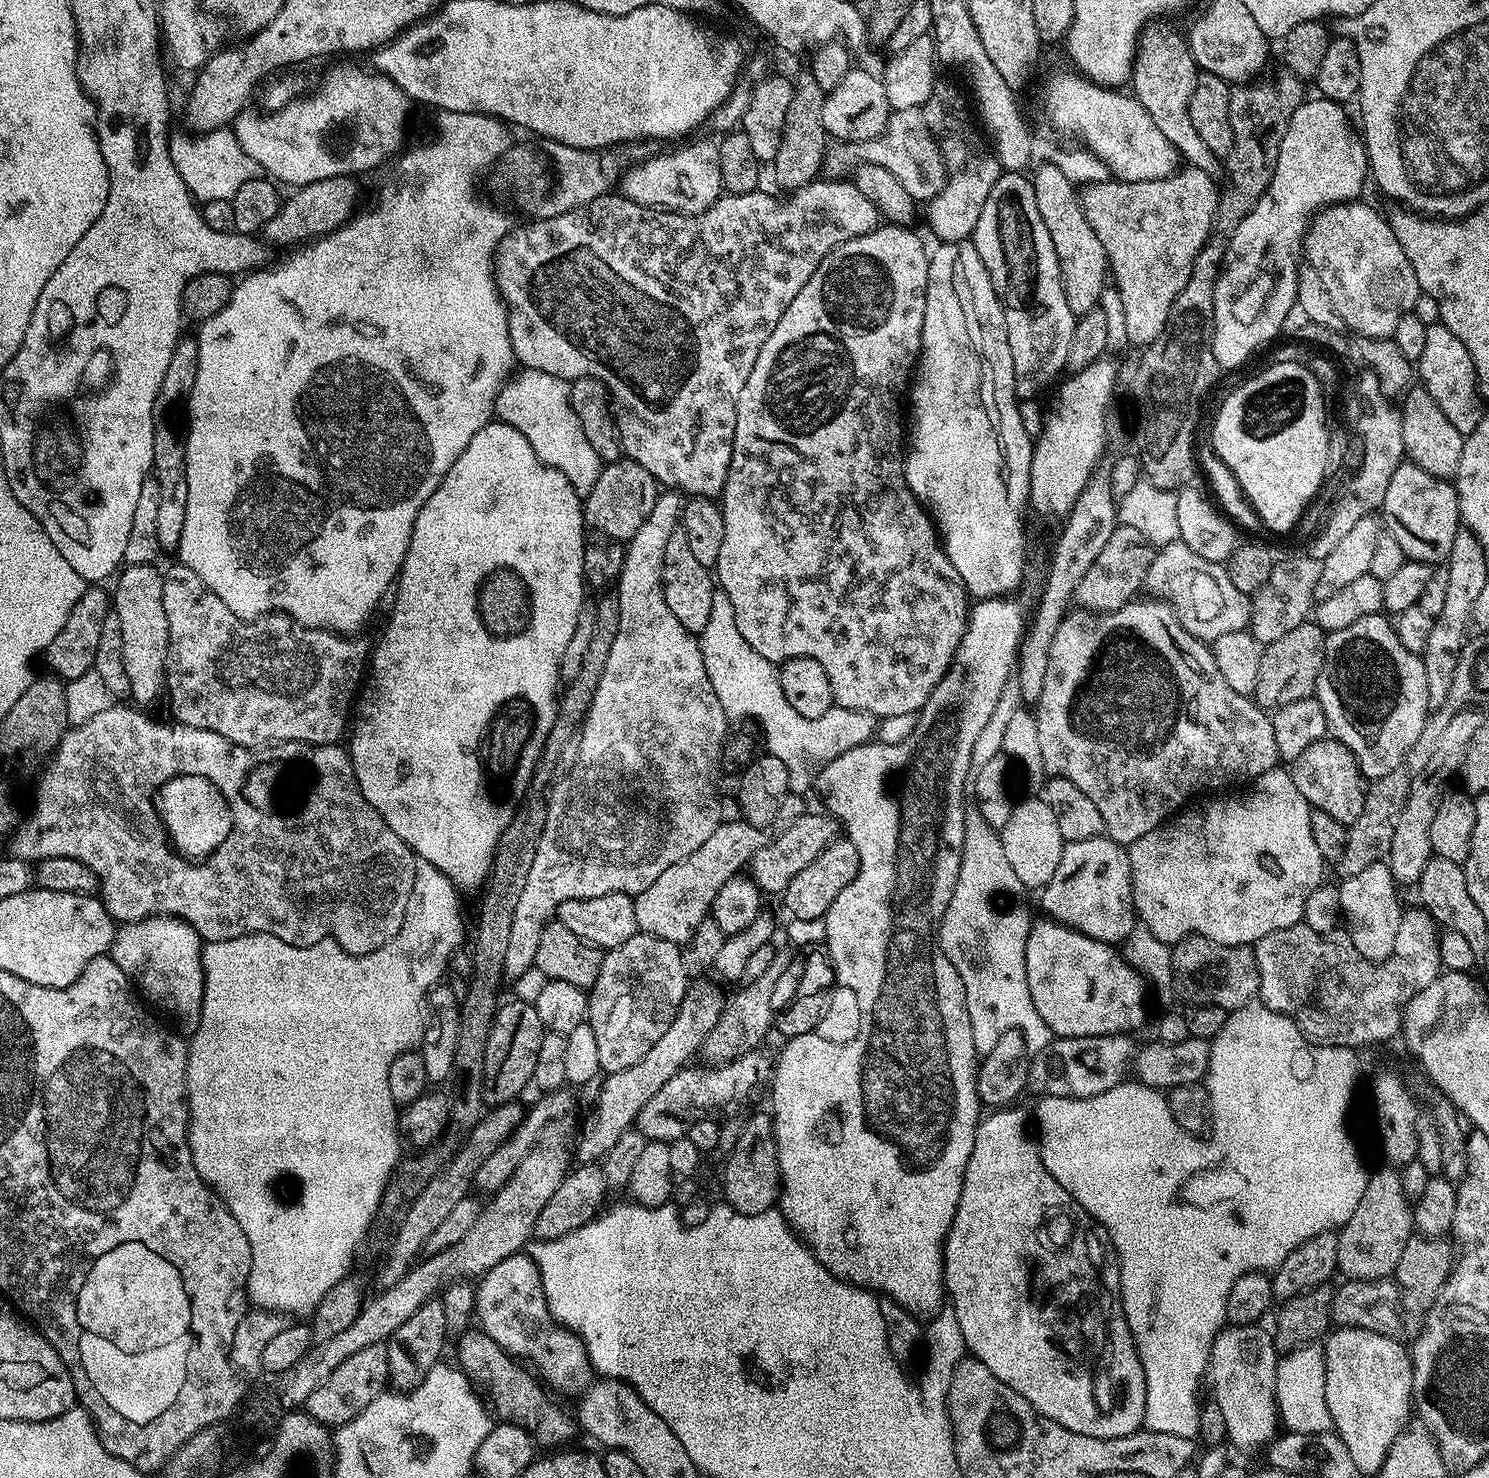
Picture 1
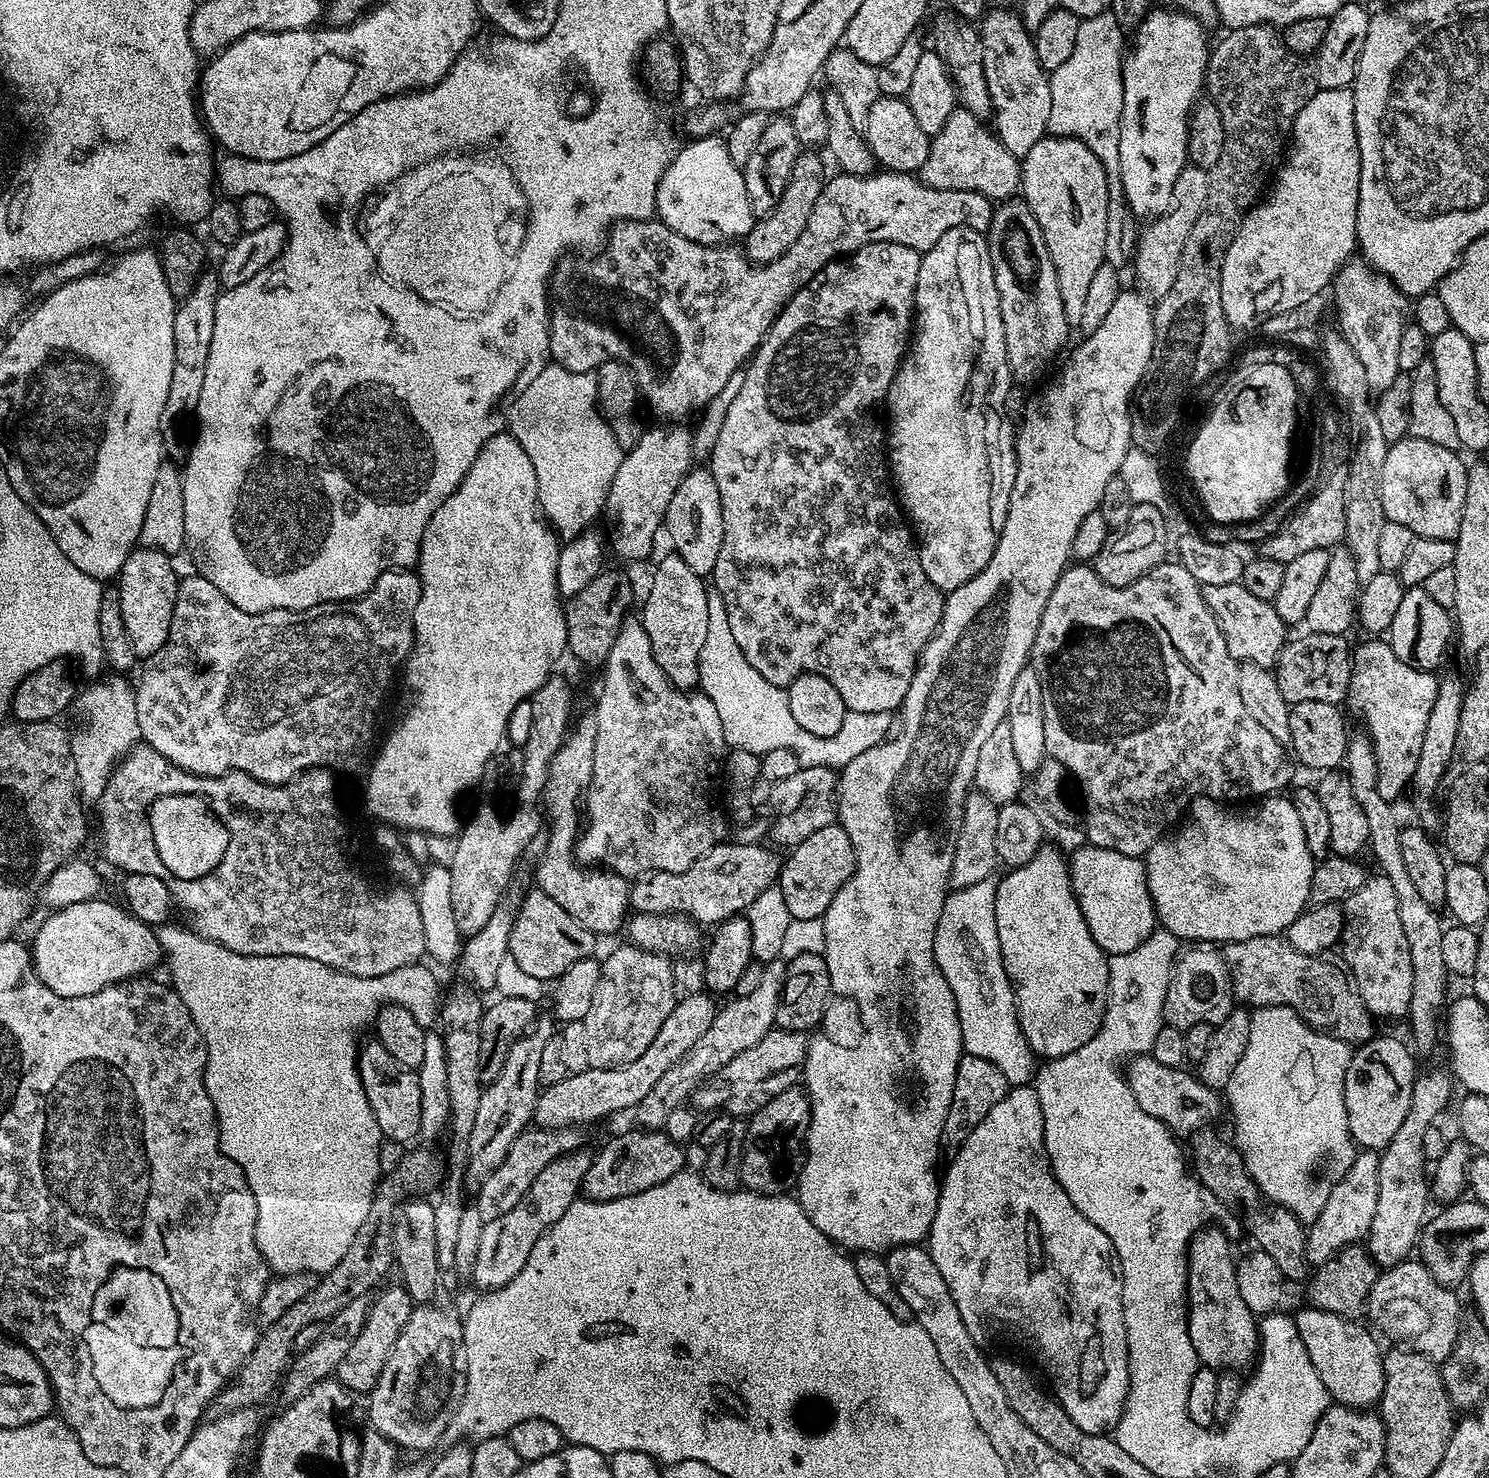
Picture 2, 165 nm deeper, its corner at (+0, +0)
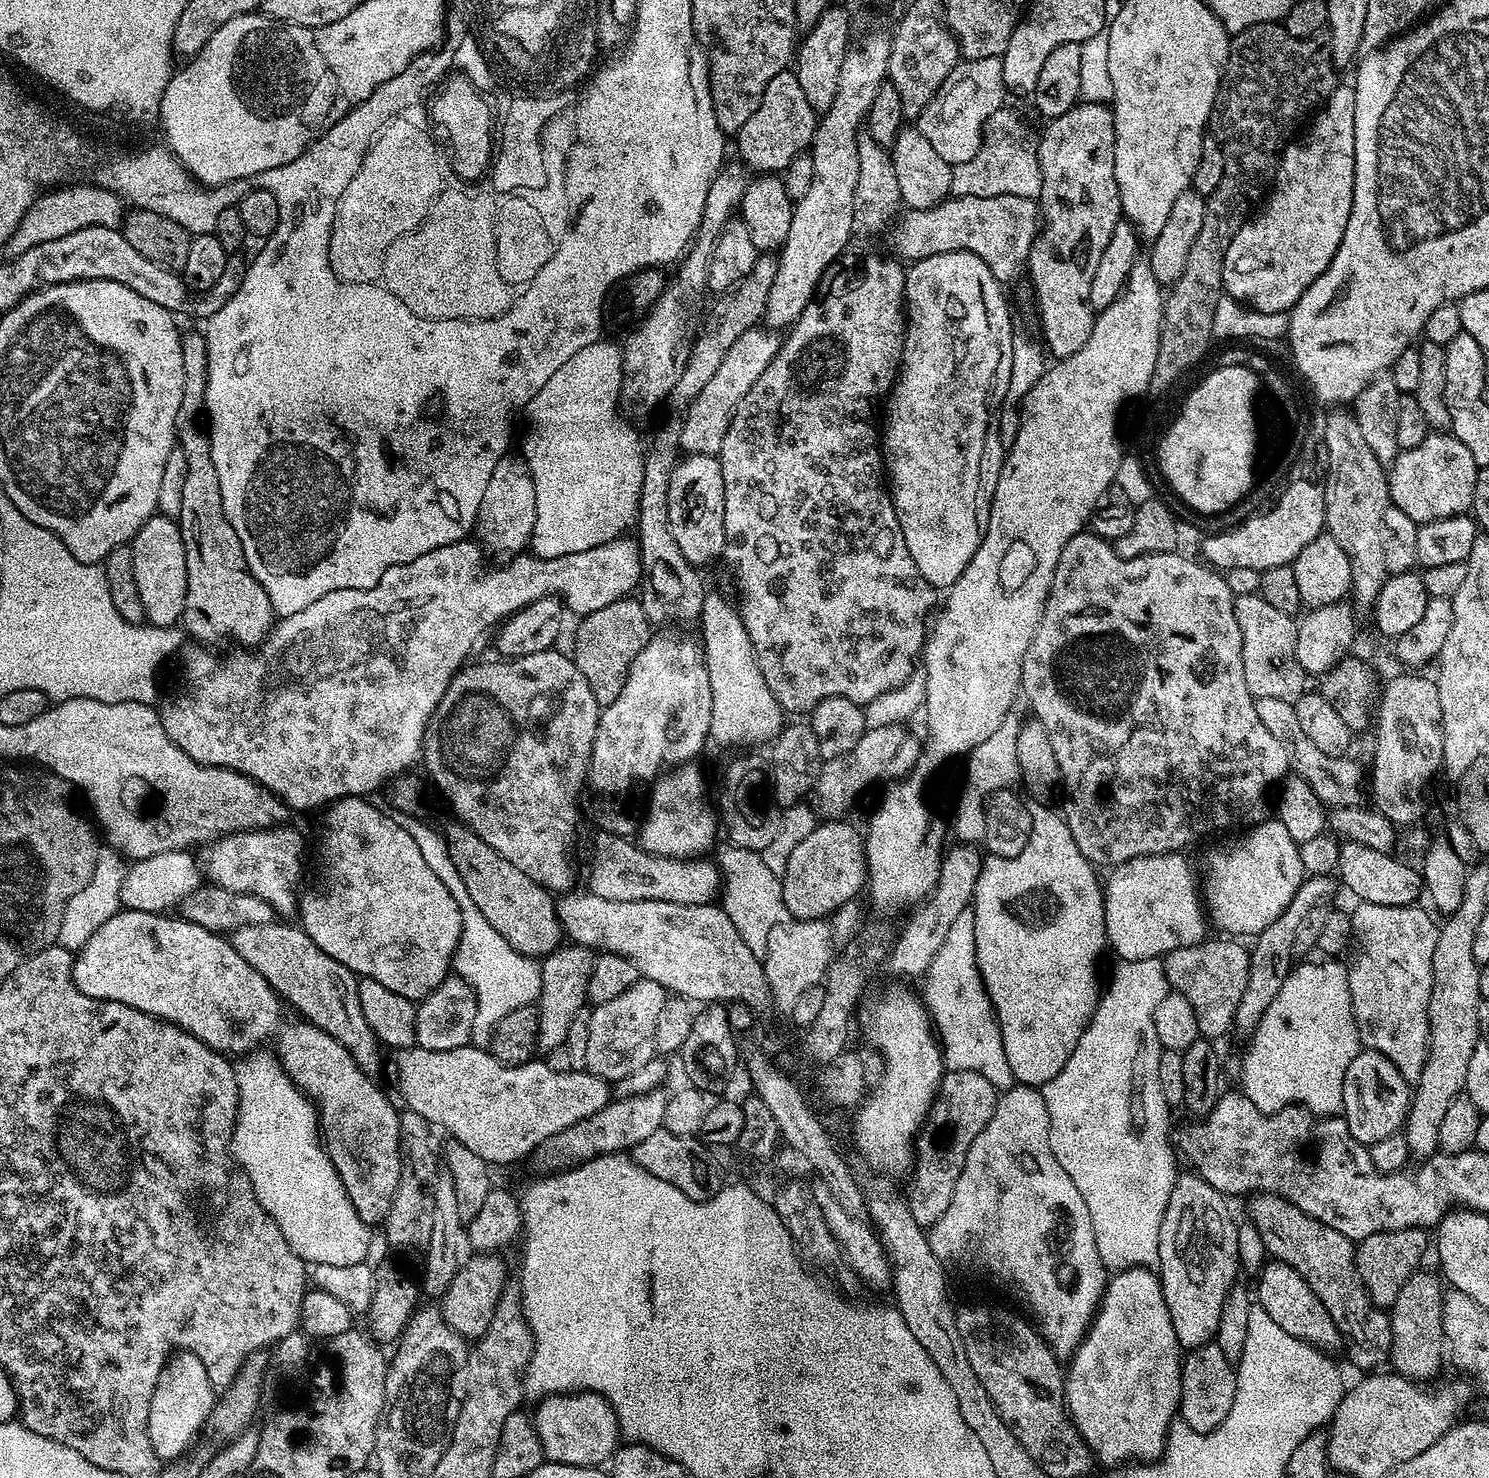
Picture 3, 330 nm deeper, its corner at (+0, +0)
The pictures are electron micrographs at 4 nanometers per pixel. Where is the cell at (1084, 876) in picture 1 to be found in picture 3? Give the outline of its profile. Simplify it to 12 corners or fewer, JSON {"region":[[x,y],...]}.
{"region":[[1180,854],[1115,865],[1104,934],[1120,960],[1205,939]]}

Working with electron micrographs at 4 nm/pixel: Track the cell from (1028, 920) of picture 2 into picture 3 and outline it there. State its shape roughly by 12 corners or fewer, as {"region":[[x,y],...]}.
{"region":[[1063,815],[985,855],[976,961],[1016,1084],[1100,1003],[1104,894]]}

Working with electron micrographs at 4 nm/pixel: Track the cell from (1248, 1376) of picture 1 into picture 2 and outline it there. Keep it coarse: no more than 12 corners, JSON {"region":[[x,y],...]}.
{"region":[[1232,1244],[1188,1245],[1188,1333],[1203,1367],[1243,1370],[1260,1329]]}

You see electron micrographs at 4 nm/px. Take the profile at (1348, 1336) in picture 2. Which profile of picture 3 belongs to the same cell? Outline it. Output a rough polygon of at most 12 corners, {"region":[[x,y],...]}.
{"region":[[1260,1269],[1255,1299],[1286,1333],[1341,1347],[1326,1306],[1298,1270]]}

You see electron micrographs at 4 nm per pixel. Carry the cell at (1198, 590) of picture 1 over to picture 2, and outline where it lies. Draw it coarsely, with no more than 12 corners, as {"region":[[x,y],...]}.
{"region":[[1239,582],[1203,586],[1238,662],[1272,668],[1286,625]]}

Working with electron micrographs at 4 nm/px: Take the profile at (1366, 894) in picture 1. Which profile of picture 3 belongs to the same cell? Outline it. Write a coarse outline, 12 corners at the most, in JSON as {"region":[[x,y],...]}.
{"region":[[1351,909],[1361,1045],[1414,1082],[1428,1057],[1437,921]]}

